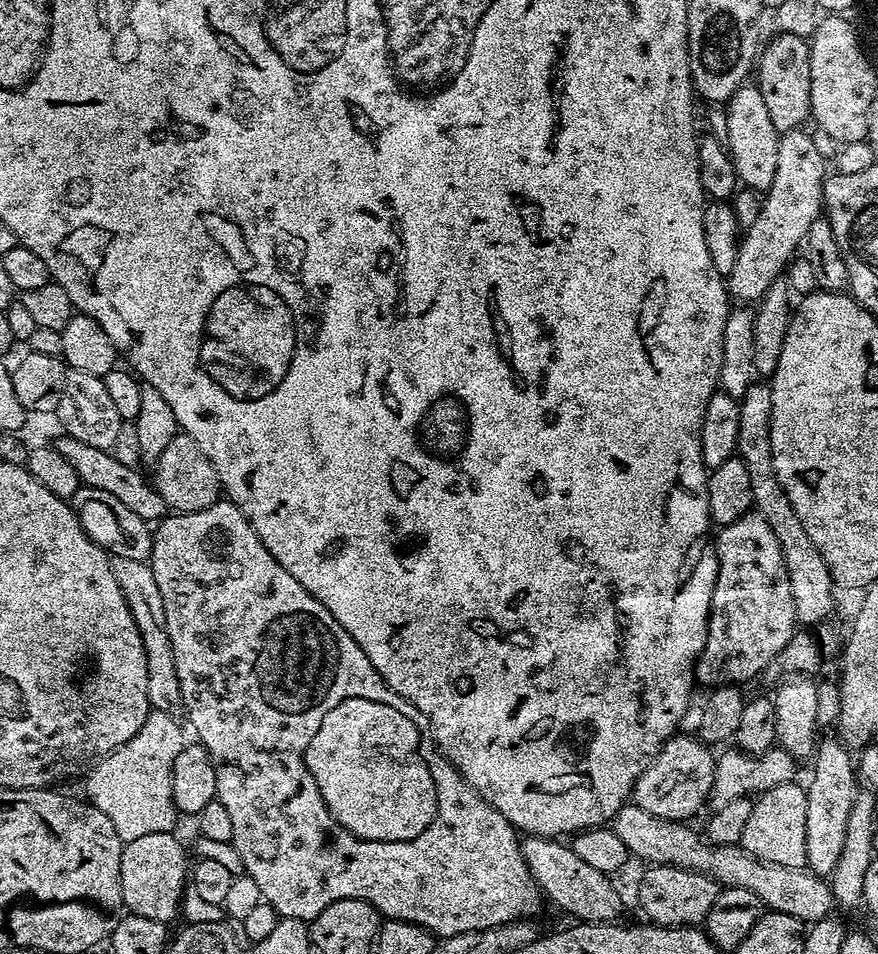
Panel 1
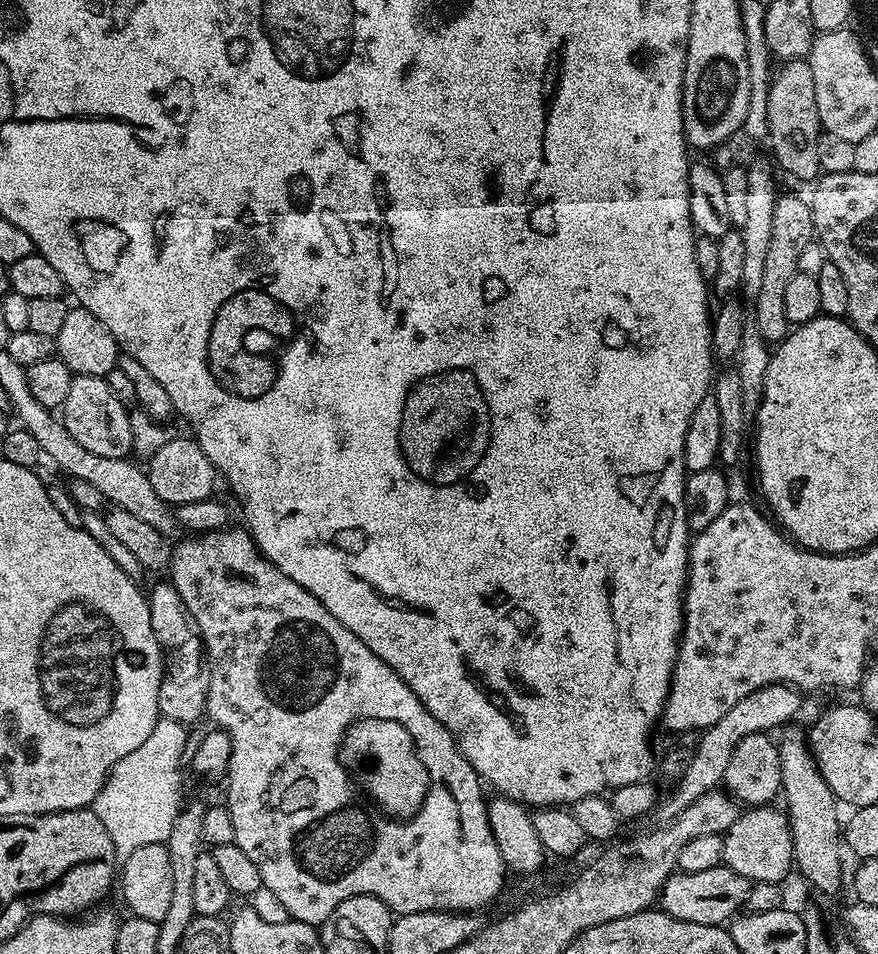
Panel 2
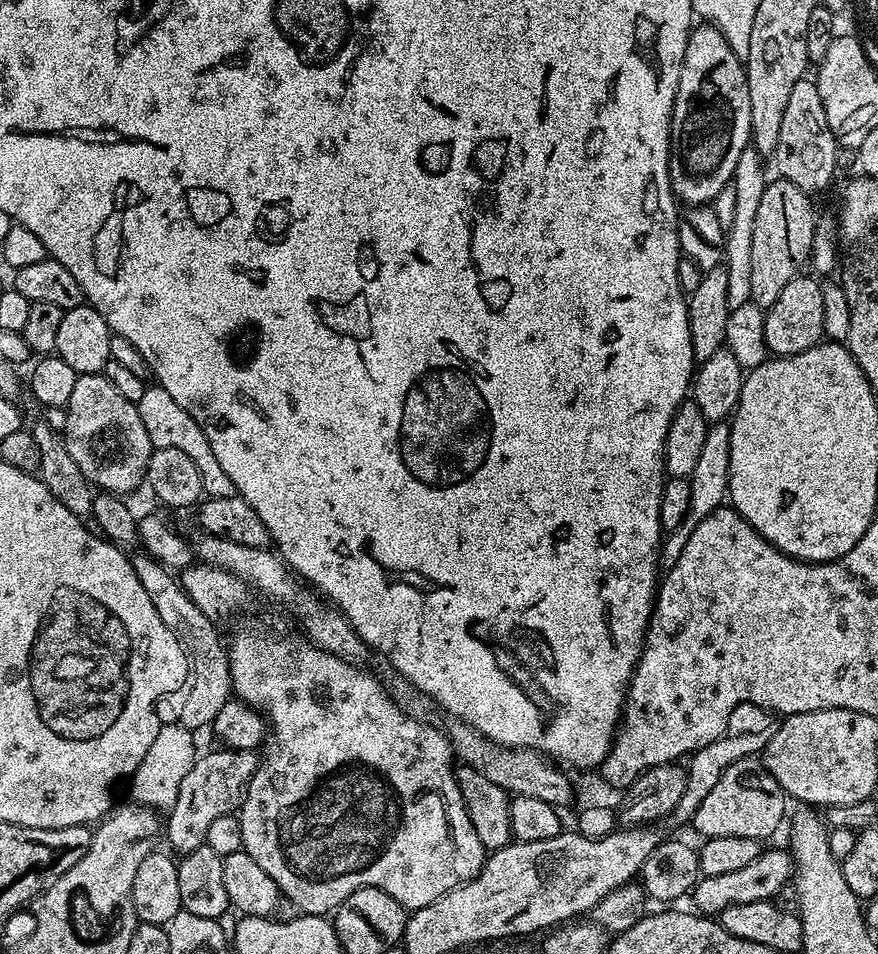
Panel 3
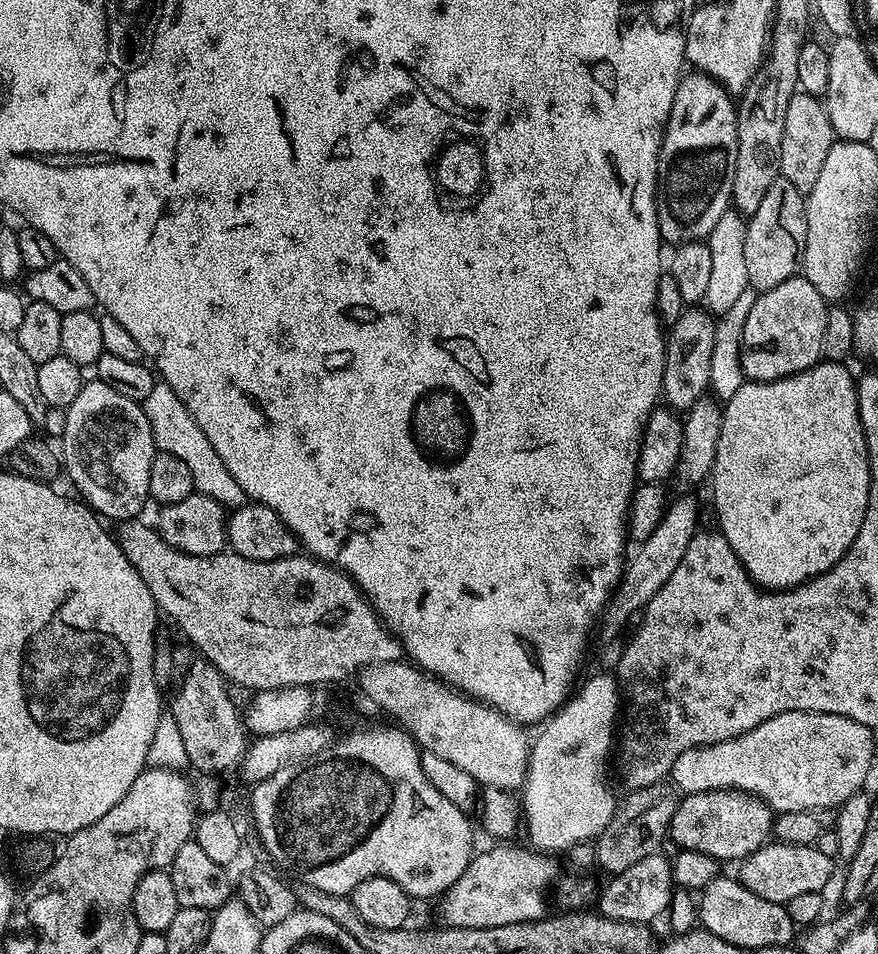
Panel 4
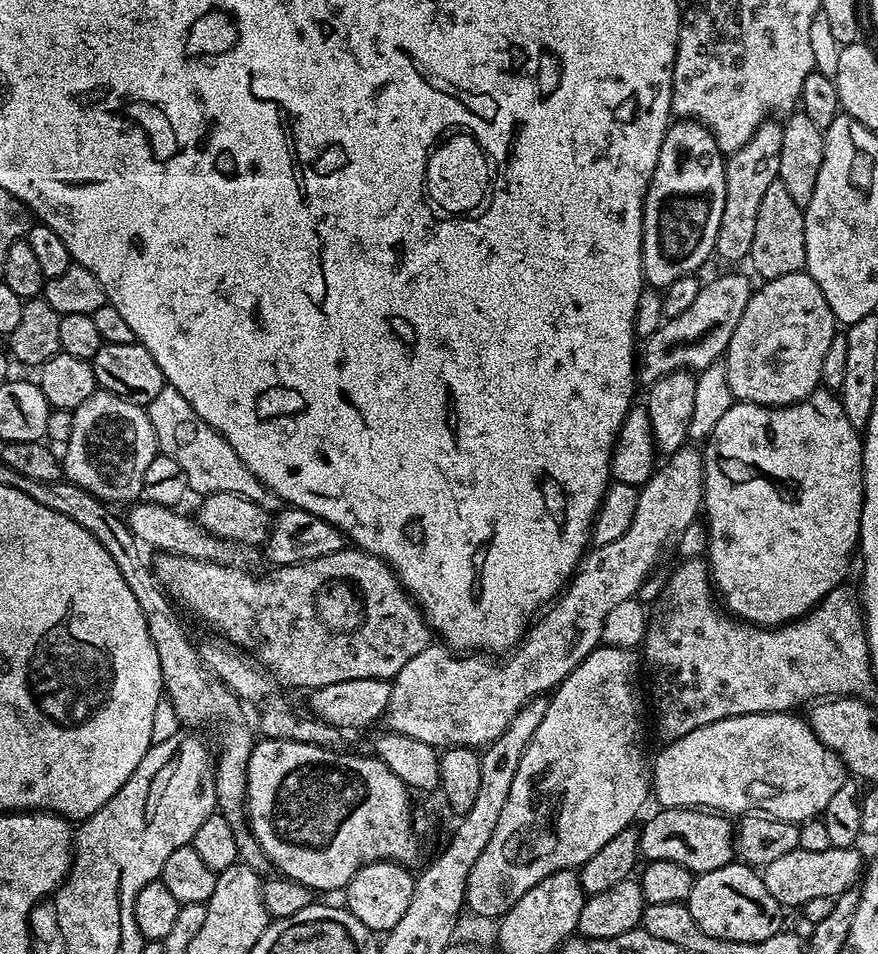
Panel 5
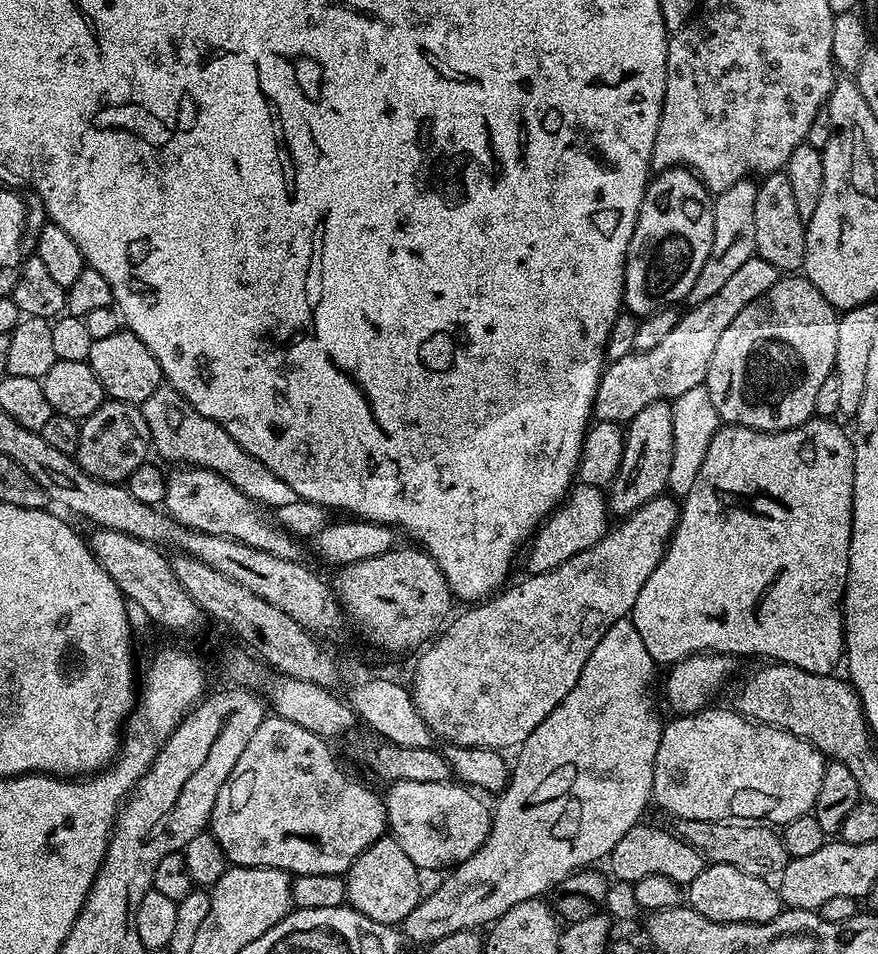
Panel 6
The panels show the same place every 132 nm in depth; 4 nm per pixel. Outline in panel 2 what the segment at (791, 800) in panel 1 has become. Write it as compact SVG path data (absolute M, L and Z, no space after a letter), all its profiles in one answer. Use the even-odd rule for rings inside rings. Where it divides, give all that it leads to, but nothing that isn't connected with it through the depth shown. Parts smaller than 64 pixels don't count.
M752 806L741 811L740 817L723 833L724 845L722 846L723 867L734 870L734 874L742 874L742 878L758 882L774 882L780 884L788 876L788 871L793 871L792 859L792 831L788 825L787 815L776 806Z

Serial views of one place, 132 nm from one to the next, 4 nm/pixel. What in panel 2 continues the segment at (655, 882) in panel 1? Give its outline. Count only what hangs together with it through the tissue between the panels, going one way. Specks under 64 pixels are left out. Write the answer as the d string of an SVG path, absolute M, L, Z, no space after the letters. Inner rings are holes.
M723 866L700 870L698 874L677 870L660 888L658 908L682 922L724 926L744 908L746 894L750 894L752 885L752 881L742 878L742 874L734 874L734 870Z

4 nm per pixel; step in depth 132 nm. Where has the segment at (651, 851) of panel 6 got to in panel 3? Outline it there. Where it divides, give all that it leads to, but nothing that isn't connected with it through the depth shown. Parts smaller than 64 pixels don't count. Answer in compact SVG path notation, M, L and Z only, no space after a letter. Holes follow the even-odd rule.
M759 759L739 760L727 768L722 778L718 778L714 790L702 798L702 806L698 806L690 824L696 827L700 838L754 838L764 842L767 836L779 830L780 823L782 828L789 811L788 804L790 800L782 786L778 786L778 782Z

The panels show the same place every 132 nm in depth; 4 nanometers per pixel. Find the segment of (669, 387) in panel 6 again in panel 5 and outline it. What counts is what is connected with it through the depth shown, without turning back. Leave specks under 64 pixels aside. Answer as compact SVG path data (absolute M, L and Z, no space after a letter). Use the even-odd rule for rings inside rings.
M728 272L725 276L716 276L709 284L705 283L700 289L698 298L678 318L665 320L662 327L654 330L652 337L643 341L638 352L638 376L645 385L652 385L655 380L662 378L671 372L682 372L685 370L699 370L717 363L727 352L730 346L730 338L734 338L734 330L742 318L742 310L746 310L746 302L750 302L754 291L751 284L740 272Z

